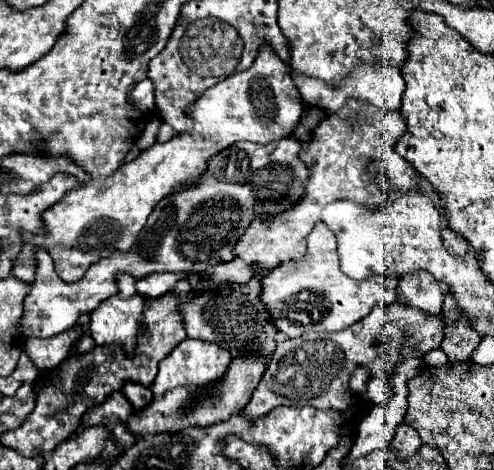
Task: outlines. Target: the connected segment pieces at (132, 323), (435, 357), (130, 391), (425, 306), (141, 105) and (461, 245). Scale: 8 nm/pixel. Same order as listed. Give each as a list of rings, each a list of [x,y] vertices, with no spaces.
[[[120,273],[116,276],[118,282],[119,294],[107,298],[105,302],[101,302],[93,312],[91,312],[91,336],[95,340],[95,344],[99,346],[109,346],[109,344],[117,344],[121,346],[127,354],[133,354],[135,344],[137,344],[137,334],[139,334],[139,316],[143,314],[145,298],[134,294],[136,292],[136,279],[127,273]]]
[[[441,348],[431,350],[431,352],[429,352],[429,354],[425,354],[423,358],[425,358],[425,362],[427,362],[429,366],[441,366],[441,364],[449,362],[449,360],[447,360],[447,356],[445,356],[445,352],[443,352]]]
[[[126,382],[122,392],[136,410],[144,408],[153,398],[151,389],[133,382]]]
[[[413,272],[403,276],[397,284],[397,304],[399,302],[425,314],[439,316],[443,306],[443,292],[429,272]]]
[[[149,80],[139,82],[133,92],[129,92],[129,104],[139,108],[141,112],[151,112],[155,106],[155,94],[153,94],[153,84]]]
[[[443,228],[441,236],[443,236],[443,244],[447,246],[447,250],[449,250],[451,254],[455,254],[455,256],[465,256],[465,254],[469,252],[469,242],[467,242],[461,234],[453,232],[451,228]]]

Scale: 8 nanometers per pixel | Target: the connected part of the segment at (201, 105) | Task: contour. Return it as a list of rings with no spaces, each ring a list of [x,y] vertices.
[[[263,46],[251,68],[227,76],[189,106],[189,116],[193,120],[191,132],[179,132],[165,144],[153,144],[135,160],[117,168],[113,176],[93,180],[73,192],[65,192],[53,208],[47,208],[43,214],[45,234],[33,236],[31,232],[23,232],[25,246],[21,256],[17,256],[19,260],[13,266],[11,276],[31,284],[37,272],[35,250],[45,248],[51,254],[61,280],[81,280],[87,268],[97,260],[111,256],[117,250],[127,252],[135,244],[137,234],[143,230],[147,216],[153,212],[157,202],[181,188],[195,186],[207,168],[207,162],[217,152],[241,140],[269,144],[287,138],[299,124],[301,114],[303,100],[287,66],[271,48]]]

